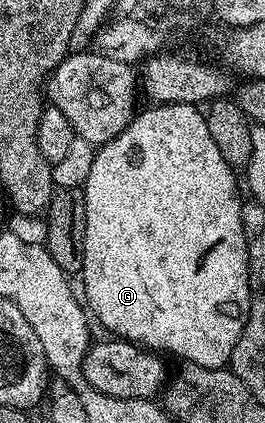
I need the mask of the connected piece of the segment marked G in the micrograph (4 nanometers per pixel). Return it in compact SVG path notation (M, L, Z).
M157 103L149 108L153 109L142 108L122 133L97 149L95 163L91 163L91 175L87 175L85 180L83 192L87 207L87 227L83 267L79 274L79 280L85 284L83 301L95 321L97 316L98 323L103 328L110 329L114 338L132 341L150 351L166 349L167 352L182 357L182 362L191 365L224 369L231 359L231 351L235 351L235 343L249 314L249 252L241 218L243 197L237 194L237 177L233 174L236 172L234 166L223 159L223 151L215 147L215 139L211 139L211 131L207 131L205 114L198 106Z

